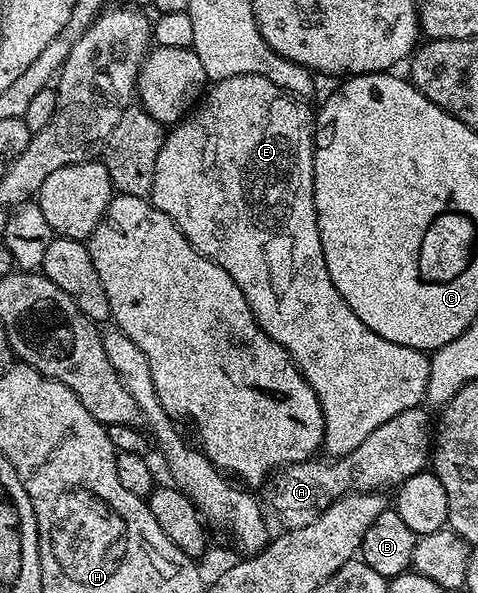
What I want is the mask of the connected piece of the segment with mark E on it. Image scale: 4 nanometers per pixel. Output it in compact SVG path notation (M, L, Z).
M252 74L229 76L225 80L214 83L202 95L198 105L166 131L161 144L161 152L157 152L153 188L149 201L155 209L165 212L165 216L169 216L173 224L177 224L185 240L189 240L189 244L193 244L193 248L197 248L201 256L213 260L213 264L225 268L225 272L233 276L233 284L241 288L241 296L245 296L256 324L273 340L277 340L277 344L281 344L285 352L289 352L293 364L301 372L301 376L305 376L309 388L313 388L321 404L321 412L325 416L322 449L328 450L331 453L328 455L338 459L353 452L375 428L381 427L381 424L385 424L387 420L391 420L398 413L405 412L406 409L418 407L426 399L431 360L424 351L393 344L377 336L377 332L373 332L365 324L361 324L353 308L345 304L341 292L337 292L329 276L329 268L325 268L325 252L321 248L321 232L317 224L317 208L315 207L315 128L312 111L307 111L307 105L306 101L296 98L286 90L277 88L273 80L265 80L265 76L253 76Z

